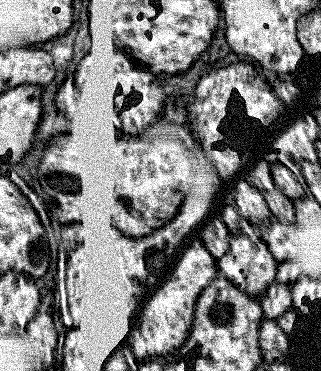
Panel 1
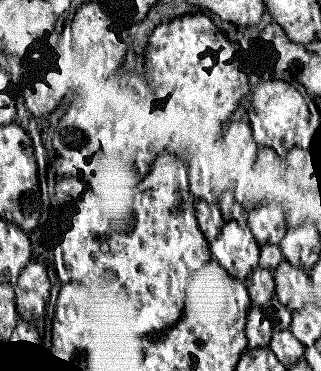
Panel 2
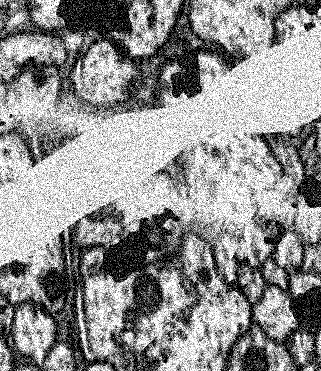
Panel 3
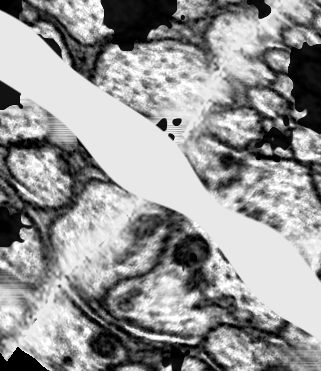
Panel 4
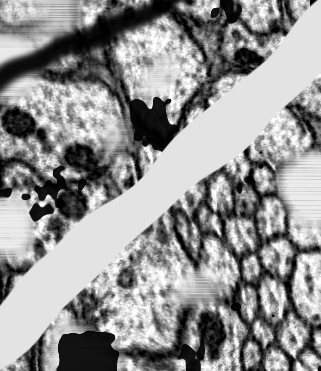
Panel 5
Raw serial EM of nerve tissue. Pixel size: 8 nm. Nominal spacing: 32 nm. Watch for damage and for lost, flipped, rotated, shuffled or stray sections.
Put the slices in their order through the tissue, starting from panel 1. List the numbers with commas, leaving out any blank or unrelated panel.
1, 2, 4, 3, 5

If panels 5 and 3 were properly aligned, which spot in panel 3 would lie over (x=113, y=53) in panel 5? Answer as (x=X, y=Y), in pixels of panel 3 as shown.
(x=163, y=100)

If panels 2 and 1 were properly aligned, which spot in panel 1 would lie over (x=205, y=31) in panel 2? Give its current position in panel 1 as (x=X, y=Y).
(x=248, y=80)

